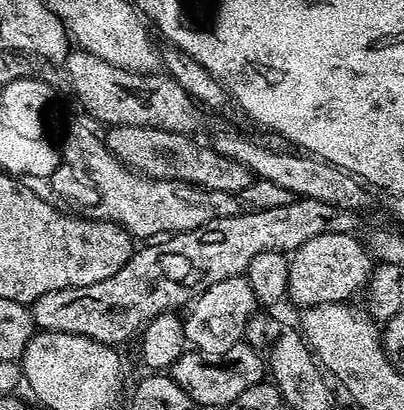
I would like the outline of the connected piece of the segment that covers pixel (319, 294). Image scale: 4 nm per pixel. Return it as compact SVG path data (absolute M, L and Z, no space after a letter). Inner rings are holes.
M319 234L314 240L291 251L287 297L296 301L300 308L321 306L327 302L347 303L360 289L369 285L374 259L363 245L360 246L347 234Z

